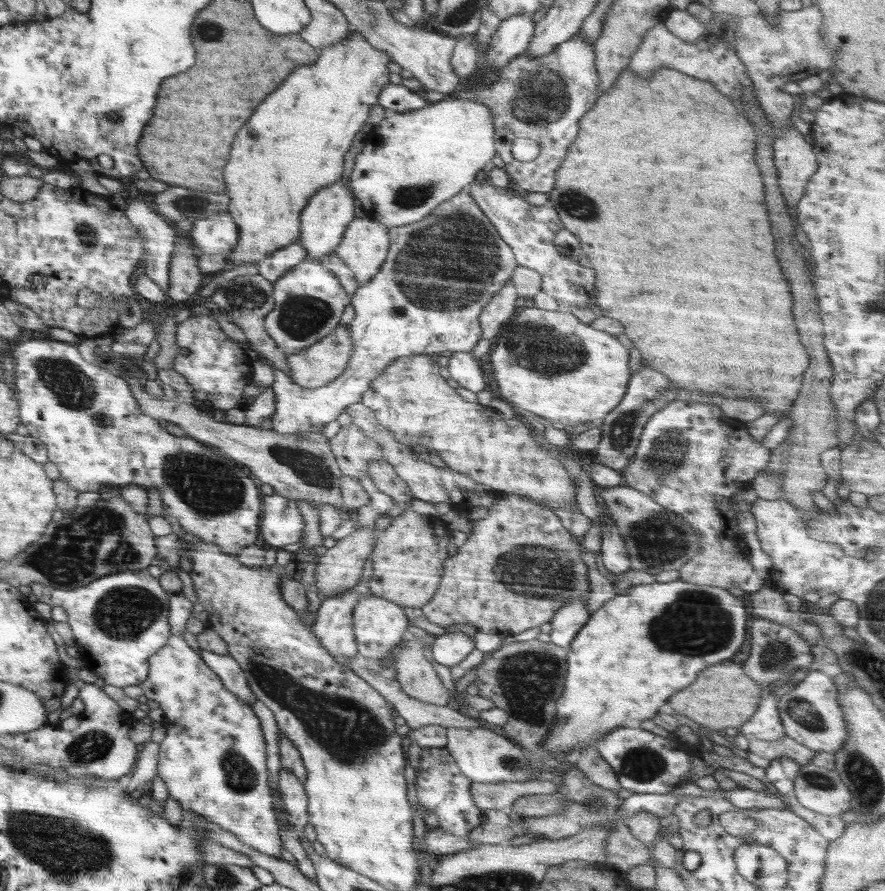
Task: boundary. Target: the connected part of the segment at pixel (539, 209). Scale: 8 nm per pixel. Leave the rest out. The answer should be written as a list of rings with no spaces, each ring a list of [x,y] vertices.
[[[475,180],[467,191],[496,228],[500,238],[510,246],[518,265],[532,268],[540,274],[543,292],[552,296],[559,305],[587,308],[590,302],[596,303],[596,272],[580,266],[578,261],[563,257],[554,246],[554,235],[563,226],[550,200],[542,206],[528,204],[524,197],[511,189],[494,186],[490,182],[481,184]]]

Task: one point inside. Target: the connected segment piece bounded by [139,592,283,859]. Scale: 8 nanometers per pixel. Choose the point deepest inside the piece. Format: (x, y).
(213, 758)

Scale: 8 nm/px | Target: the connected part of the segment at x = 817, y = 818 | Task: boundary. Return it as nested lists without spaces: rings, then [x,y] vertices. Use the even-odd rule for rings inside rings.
[[[794,790],[785,795],[776,792],[776,795],[788,803],[791,812],[806,820],[829,843],[837,840],[843,834],[846,827],[838,816],[825,816],[805,808],[798,802]]]

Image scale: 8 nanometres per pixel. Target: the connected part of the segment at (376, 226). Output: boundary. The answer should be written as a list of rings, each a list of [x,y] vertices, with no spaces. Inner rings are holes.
[[[355,218],[348,224],[334,254],[352,270],[356,282],[366,284],[379,270],[390,248],[388,227],[372,218]]]

